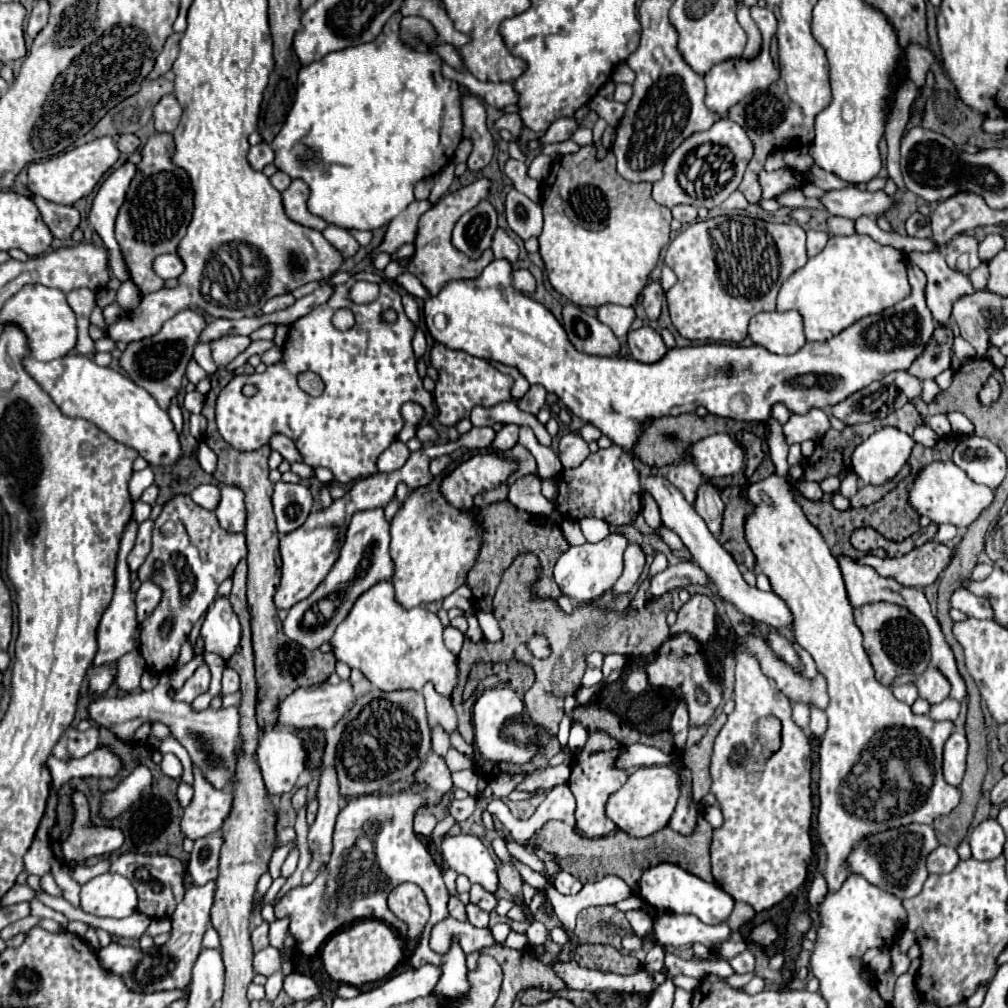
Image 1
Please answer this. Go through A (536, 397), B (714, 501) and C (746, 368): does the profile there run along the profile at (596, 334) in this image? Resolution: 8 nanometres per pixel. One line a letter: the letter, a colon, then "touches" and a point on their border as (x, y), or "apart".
A: apart
B: apart
C: touches (580, 350)

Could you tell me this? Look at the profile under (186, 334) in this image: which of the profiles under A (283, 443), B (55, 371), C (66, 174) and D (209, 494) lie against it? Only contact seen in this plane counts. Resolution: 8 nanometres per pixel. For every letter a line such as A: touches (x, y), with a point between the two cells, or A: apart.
A: apart
B: touches (147, 392)
C: apart
D: apart

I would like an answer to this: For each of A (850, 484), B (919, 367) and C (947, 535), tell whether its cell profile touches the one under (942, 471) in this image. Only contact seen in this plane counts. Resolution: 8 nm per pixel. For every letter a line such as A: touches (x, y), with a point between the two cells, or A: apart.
A: apart
B: apart
C: touches (950, 524)

